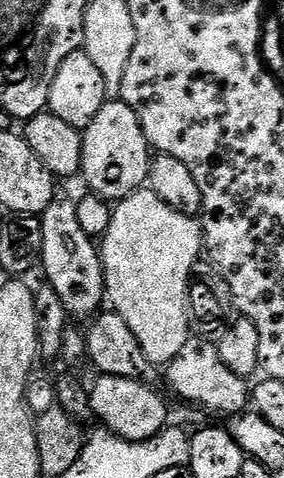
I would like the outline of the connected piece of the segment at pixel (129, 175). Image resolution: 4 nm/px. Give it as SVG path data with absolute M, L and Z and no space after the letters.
M109 100L101 108L101 112L97 112L97 116L93 116L93 120L87 125L87 129L82 131L83 135L83 168L81 178L87 181L86 189L90 193L96 194L98 198L104 200L122 200L128 194L134 194L148 181L149 171L151 169L151 160L153 151L147 145L147 137L139 123L137 112L133 112L133 108L129 108L122 100Z

